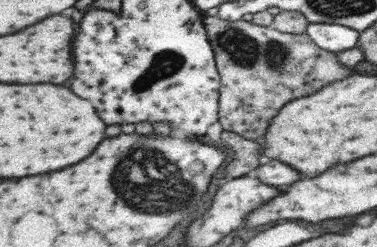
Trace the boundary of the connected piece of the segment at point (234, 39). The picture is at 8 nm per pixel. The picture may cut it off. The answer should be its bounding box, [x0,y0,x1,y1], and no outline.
[204,16,353,140]

